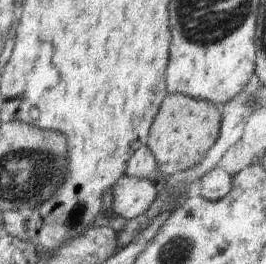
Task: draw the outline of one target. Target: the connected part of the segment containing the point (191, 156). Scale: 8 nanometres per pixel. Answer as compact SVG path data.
M167 94L160 105L148 134L148 150L154 154L160 181L163 177L176 175L180 171L196 168L205 154L214 146L221 132L221 112L218 106L194 100L184 94Z

